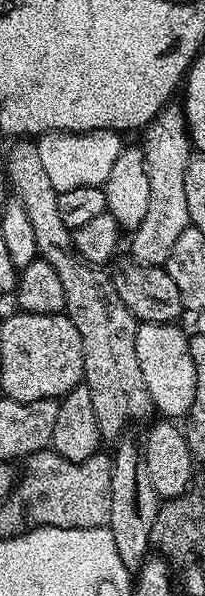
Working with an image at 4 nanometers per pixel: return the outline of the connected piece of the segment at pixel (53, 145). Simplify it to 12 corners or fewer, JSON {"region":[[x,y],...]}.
{"region":[[115,129],[41,133],[57,193],[103,186],[126,147]]}

